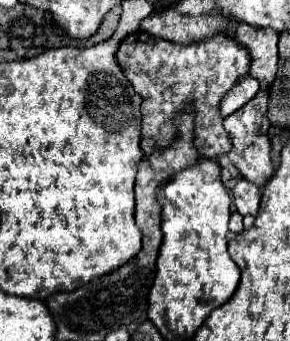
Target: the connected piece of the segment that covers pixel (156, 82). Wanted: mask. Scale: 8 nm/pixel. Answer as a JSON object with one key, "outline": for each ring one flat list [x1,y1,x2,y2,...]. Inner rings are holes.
{"outline":[[133,33,119,45,117,51,119,67,123,69,125,77,131,81,133,89,141,95,141,149,145,155,151,155,151,149,155,147,167,147,175,139,175,127,169,123,171,117,179,113,179,109,193,105,195,107,195,147,201,153,201,157,213,159,221,153,229,151,229,135,223,129,223,115,219,113,219,103,223,95,235,85,235,81,249,73,251,58,245,47,229,39,225,33,219,33,203,43,193,45,179,45,171,41,141,41,141,33]]}

